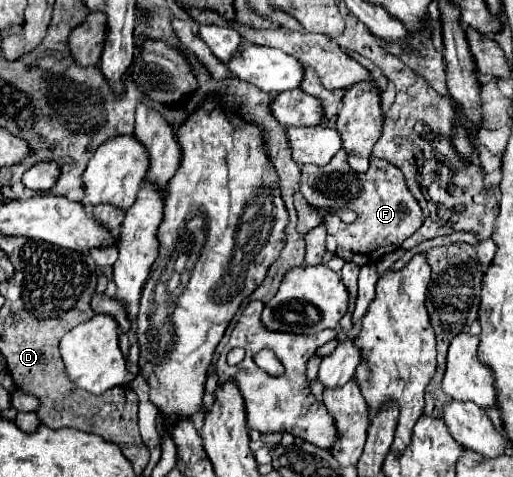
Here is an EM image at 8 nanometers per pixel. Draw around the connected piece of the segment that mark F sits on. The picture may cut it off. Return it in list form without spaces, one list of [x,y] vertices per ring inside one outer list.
[[[341,149],[323,167],[301,167],[299,193],[315,209],[351,209],[357,213],[357,219],[349,225],[345,225],[337,215],[327,215],[323,221],[327,227],[327,251],[357,265],[379,261],[383,255],[401,247],[401,243],[423,225],[423,211],[417,199],[409,193],[403,173],[385,159],[371,159],[365,173],[355,173],[349,169],[345,151]]]

